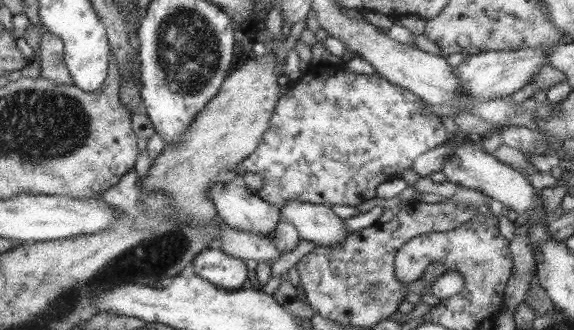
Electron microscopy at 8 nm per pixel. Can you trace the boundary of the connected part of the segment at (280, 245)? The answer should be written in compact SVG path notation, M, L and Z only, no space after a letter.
M279 216L278 223L271 234L260 236L253 235L253 232L243 232L237 228L231 228L223 222L219 223L220 238L212 240L209 249L219 249L229 256L241 260L255 260L255 262L273 262L284 252L288 253L292 248L297 247L299 240L297 229L293 224L287 223Z

